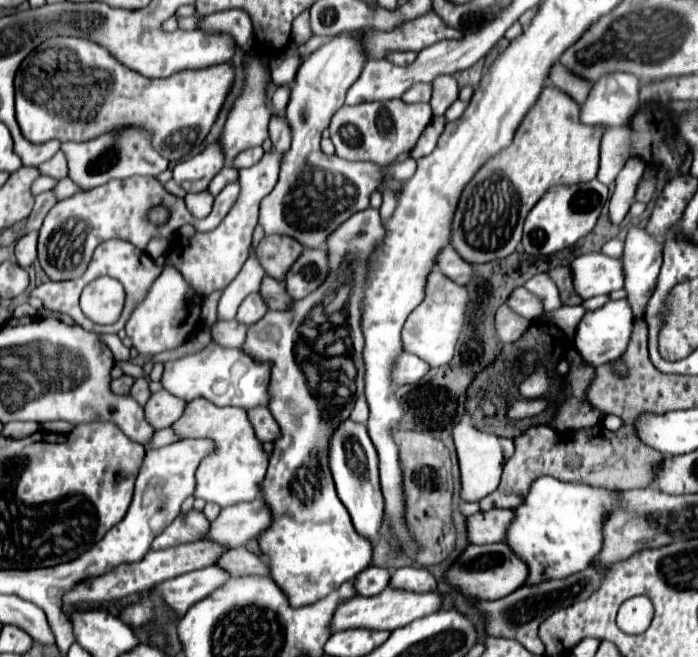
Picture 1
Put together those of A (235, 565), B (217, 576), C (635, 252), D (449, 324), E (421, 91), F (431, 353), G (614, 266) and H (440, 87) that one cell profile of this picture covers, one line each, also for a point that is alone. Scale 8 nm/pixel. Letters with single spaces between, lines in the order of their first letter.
A
B
C
D F
E
G
H

